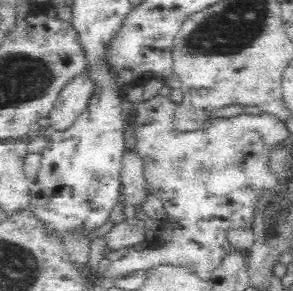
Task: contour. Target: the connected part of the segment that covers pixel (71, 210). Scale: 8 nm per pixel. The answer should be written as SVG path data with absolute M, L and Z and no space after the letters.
M95 70L94 78L98 90L90 99L87 109L67 129L47 132L48 142L40 154L39 169L31 182L32 190L28 193L29 211L43 224L45 234L57 236L61 243L69 236L87 236L109 223L111 211L121 200L121 157L125 149L124 116L120 103L123 98L115 90L115 84L111 82L111 76L107 72Z

